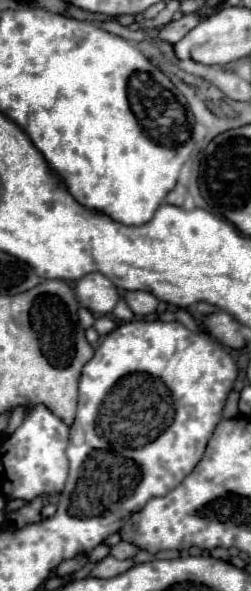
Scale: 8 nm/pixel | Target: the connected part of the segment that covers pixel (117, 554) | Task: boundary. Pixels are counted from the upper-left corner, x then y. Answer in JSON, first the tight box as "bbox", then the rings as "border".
{"bbox":[110,542,140,560],"border":[[[120,542],[120,544],[116,544],[116,546],[110,548],[110,554],[112,554],[114,558],[118,558],[118,560],[132,558],[132,556],[136,556],[138,552],[140,552],[140,548],[138,548],[136,544],[132,544],[132,542]]]}

